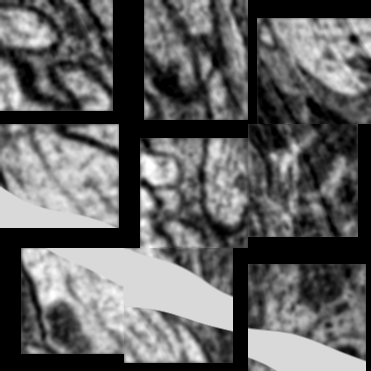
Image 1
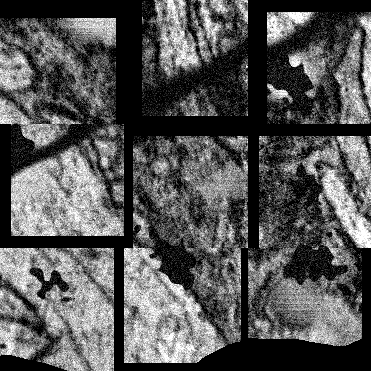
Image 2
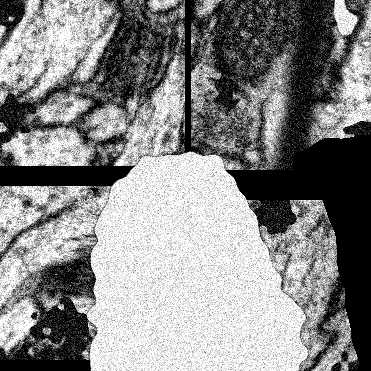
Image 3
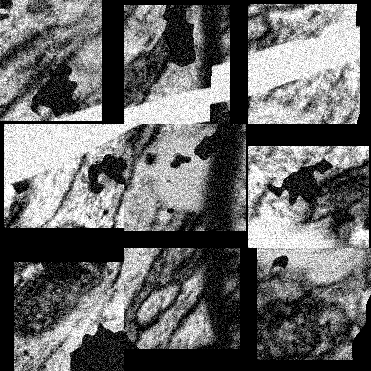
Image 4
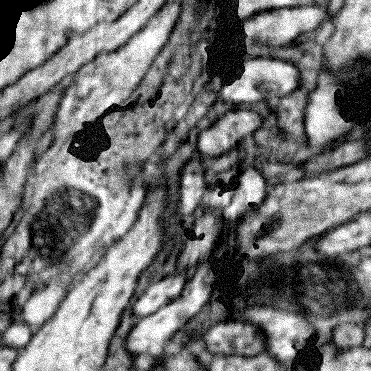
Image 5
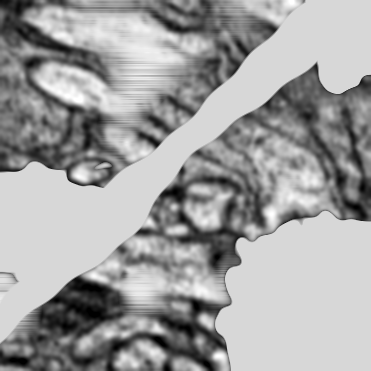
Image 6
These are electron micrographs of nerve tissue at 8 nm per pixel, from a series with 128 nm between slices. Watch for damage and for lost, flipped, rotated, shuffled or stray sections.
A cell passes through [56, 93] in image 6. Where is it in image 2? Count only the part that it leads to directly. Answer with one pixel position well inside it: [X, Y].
[11, 72]

